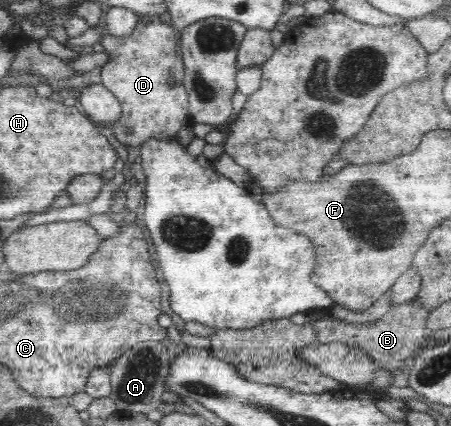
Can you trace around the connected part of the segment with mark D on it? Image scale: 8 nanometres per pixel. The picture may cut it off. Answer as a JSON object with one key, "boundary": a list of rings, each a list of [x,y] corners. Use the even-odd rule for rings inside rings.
{"boundary":[[[140,17],[137,27],[131,35],[127,37],[111,37],[104,35],[101,37],[101,45],[105,54],[111,54],[111,61],[107,61],[101,67],[101,80],[106,89],[122,104],[122,119],[119,122],[107,125],[115,138],[121,144],[127,146],[141,147],[149,139],[176,139],[179,130],[183,125],[194,125],[194,121],[189,112],[188,94],[184,87],[184,76],[186,67],[181,57],[177,55],[177,37],[173,34],[172,24],[166,18]],[[173,76],[175,85],[171,86],[169,78]],[[126,129],[131,129],[131,133],[126,133]]]}

